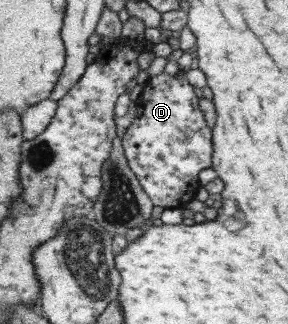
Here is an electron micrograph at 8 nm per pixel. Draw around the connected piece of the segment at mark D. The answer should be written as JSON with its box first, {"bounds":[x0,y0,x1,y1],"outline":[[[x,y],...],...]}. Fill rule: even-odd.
{"bounds":[120,72,211,208],"outline":[[[159,72],[142,85],[135,117],[120,138],[122,153],[152,206],[182,208],[201,187],[197,174],[211,164],[211,133],[197,107],[197,95],[184,73],[169,76]],[[181,73],[182,78],[177,74]]]}

